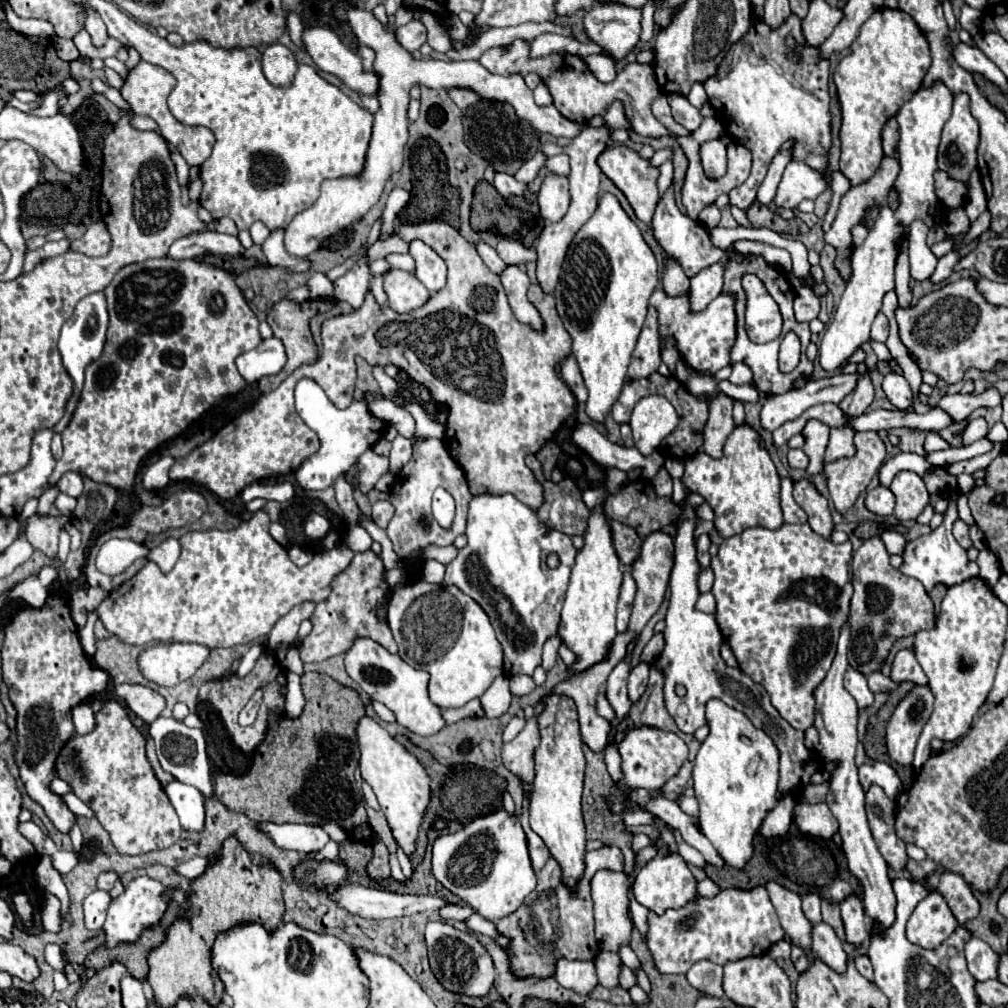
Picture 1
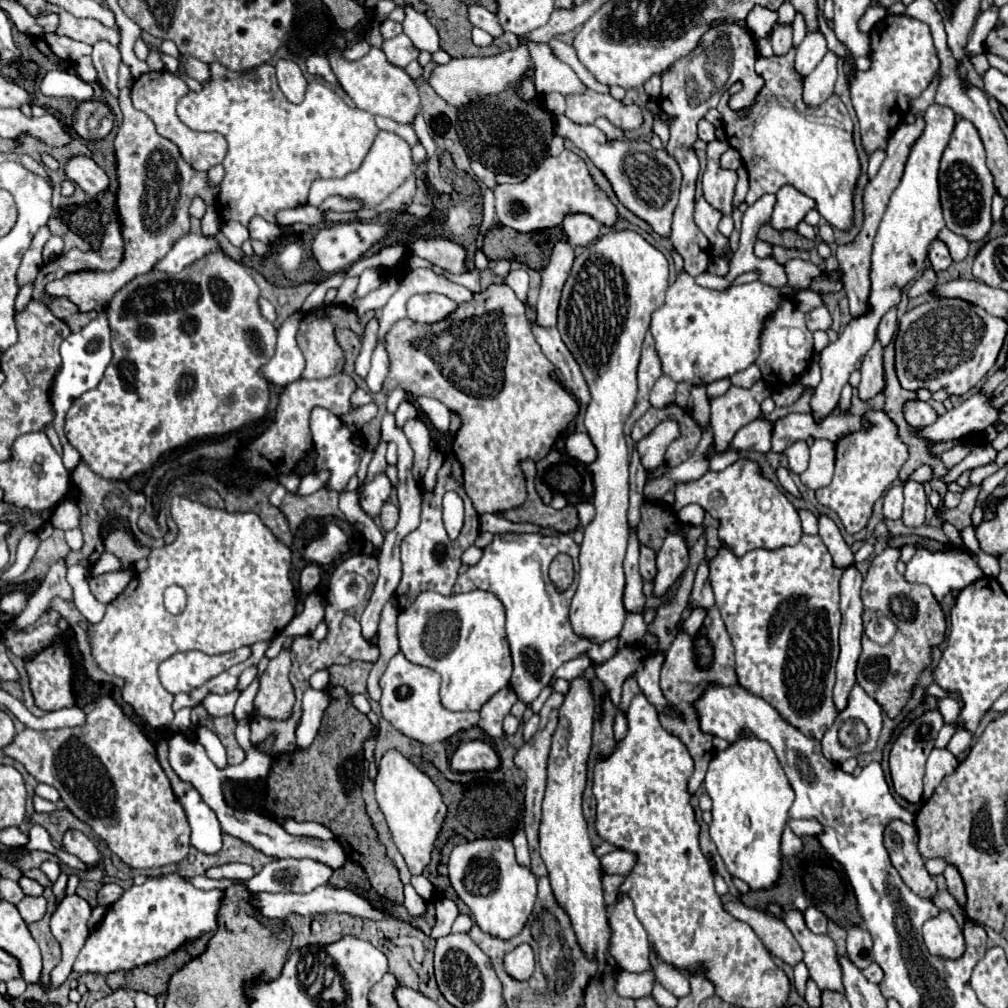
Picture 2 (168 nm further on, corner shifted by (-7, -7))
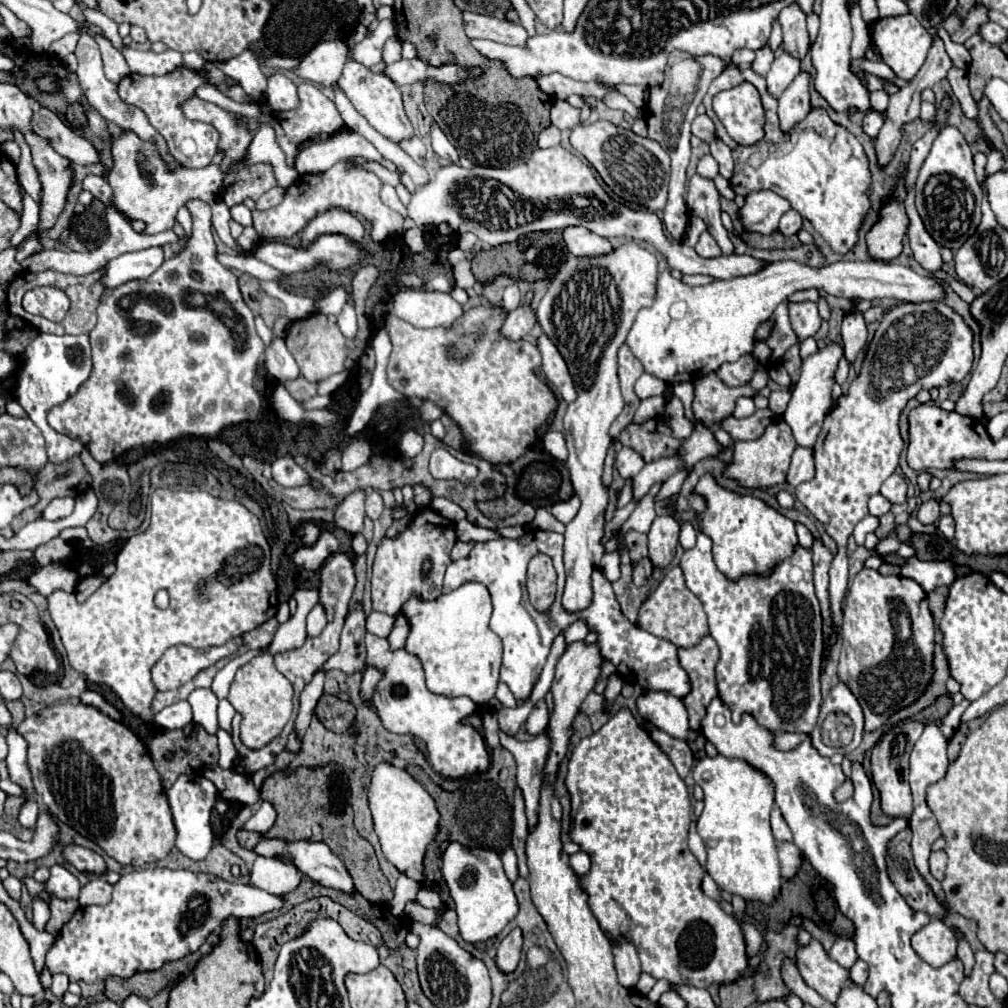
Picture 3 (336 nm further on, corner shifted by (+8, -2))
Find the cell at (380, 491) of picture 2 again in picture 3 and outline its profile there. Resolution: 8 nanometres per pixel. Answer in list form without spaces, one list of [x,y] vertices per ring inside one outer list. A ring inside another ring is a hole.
[[[355,490],[339,504],[339,508],[335,508],[335,526],[349,534],[359,534],[363,530],[363,518],[365,518],[363,490]]]

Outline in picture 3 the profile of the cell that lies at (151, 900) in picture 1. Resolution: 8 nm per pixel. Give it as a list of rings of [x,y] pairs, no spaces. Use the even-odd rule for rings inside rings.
[[[151,868],[123,874],[121,880],[111,884],[111,902],[107,906],[85,906],[75,912],[75,916],[61,928],[53,946],[45,956],[45,966],[51,974],[67,974],[69,982],[87,982],[105,980],[109,976],[129,978],[137,972],[159,970],[163,964],[181,960],[191,952],[197,952],[207,936],[221,928],[229,918],[257,918],[271,910],[283,906],[281,896],[273,896],[265,890],[233,884],[211,874],[195,874],[189,870],[169,870],[169,868]]]

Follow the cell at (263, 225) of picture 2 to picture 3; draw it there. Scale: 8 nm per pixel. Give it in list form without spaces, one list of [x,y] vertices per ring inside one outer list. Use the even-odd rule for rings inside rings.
[[[235,204],[235,206],[231,208],[231,216],[233,216],[233,220],[237,220],[237,222],[243,224],[243,226],[251,226],[251,224],[253,224],[253,220],[251,220],[251,210],[245,208],[243,204]]]

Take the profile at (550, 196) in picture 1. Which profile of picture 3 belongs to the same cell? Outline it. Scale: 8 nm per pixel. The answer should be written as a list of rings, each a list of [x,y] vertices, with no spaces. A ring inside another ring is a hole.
[[[579,226],[563,230],[563,238],[565,238],[569,252],[579,258],[605,256],[605,252],[613,250],[613,244],[607,238],[601,238],[593,232],[589,232],[587,228],[579,228]]]

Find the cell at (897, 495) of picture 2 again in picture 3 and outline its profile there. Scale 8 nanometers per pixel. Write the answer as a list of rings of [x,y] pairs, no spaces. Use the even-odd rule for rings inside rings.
[[[875,494],[871,500],[869,500],[869,514],[873,516],[883,516],[891,510],[891,502],[887,498],[883,498],[881,494]]]

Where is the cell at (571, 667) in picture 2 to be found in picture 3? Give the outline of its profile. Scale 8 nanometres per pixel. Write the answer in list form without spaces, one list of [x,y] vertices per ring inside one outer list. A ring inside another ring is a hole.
[[[577,620],[577,622],[573,622],[573,624],[565,630],[565,640],[567,640],[567,644],[577,642],[577,640],[585,640],[587,632],[589,632],[589,626],[585,624],[585,620]]]

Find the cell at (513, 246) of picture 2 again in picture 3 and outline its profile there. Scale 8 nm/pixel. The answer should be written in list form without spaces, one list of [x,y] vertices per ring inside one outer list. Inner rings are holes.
[[[517,242],[477,252],[471,266],[473,266],[473,276],[479,284],[489,284],[499,274],[507,274],[513,280],[519,278],[519,280],[529,280],[529,282],[545,278],[543,270],[539,270],[533,264],[527,266],[525,256],[517,250]]]

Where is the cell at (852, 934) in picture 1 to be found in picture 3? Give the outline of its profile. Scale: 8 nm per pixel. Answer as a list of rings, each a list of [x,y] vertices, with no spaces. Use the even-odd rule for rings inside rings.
[[[837,938],[837,942],[829,950],[829,958],[835,960],[835,962],[839,962],[843,968],[851,968],[857,962],[857,952],[855,952],[853,940],[849,940],[849,938]]]

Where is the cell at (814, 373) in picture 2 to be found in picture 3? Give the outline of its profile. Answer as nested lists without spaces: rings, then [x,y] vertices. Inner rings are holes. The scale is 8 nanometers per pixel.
[[[789,390],[771,392],[771,394],[769,394],[769,410],[781,416],[781,414],[785,412],[787,404],[789,404],[789,398],[791,398],[791,392],[789,392]]]

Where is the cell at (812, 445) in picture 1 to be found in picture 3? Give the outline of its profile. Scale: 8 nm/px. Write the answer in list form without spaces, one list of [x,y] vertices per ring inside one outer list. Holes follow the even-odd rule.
[[[797,448],[793,452],[791,468],[787,472],[787,484],[799,486],[805,480],[811,480],[815,476],[815,464],[813,464],[813,450],[811,448]]]

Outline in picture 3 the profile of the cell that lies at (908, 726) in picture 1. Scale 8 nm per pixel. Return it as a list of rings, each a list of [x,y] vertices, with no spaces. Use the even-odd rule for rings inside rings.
[[[905,720],[897,724],[893,730],[889,730],[873,748],[871,752],[871,776],[873,782],[881,794],[881,810],[891,818],[905,818],[909,822],[909,816],[913,812],[911,802],[911,790],[909,790],[909,754],[919,740],[923,732],[923,724],[917,720]]]

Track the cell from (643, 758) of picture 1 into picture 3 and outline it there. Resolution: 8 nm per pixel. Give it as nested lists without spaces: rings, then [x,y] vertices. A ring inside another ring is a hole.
[[[623,708],[611,716],[603,728],[583,738],[573,748],[567,770],[565,786],[571,794],[573,820],[569,836],[591,858],[591,870],[579,878],[579,884],[609,940],[615,942],[619,936],[629,942],[633,940],[643,972],[653,978],[665,978],[673,984],[689,984],[695,988],[707,988],[713,982],[731,984],[737,980],[747,968],[741,926],[701,890],[705,868],[687,848],[691,800],[669,756],[639,728],[633,714]]]

